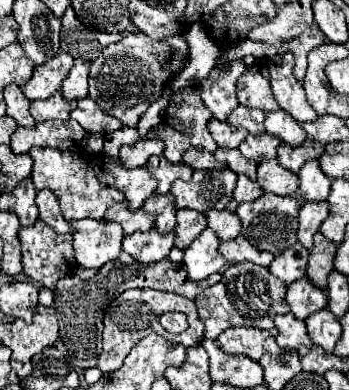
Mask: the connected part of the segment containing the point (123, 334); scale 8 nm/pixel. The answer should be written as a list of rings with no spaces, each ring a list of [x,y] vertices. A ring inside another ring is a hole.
[[[129,289],[125,293],[121,293],[113,303],[111,307],[107,309],[105,313],[105,319],[103,319],[103,353],[99,355],[99,361],[97,361],[97,367],[103,371],[103,373],[111,373],[111,371],[117,371],[125,357],[129,355],[129,351],[143,339],[147,337],[149,333],[159,333],[163,335],[167,341],[171,343],[181,343],[183,347],[195,347],[203,341],[203,321],[199,319],[199,313],[197,313],[197,307],[191,299],[183,297],[183,295],[175,295],[175,293],[167,293],[167,291],[155,291],[155,289]],[[165,311],[183,311],[187,315],[187,321],[189,321],[189,329],[183,331],[181,335],[169,335],[161,323],[159,323],[159,317],[165,313]]]

